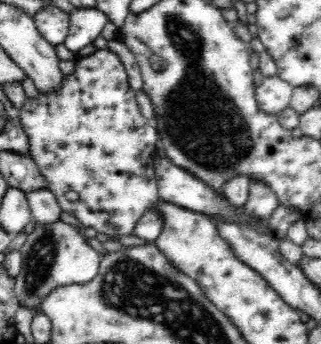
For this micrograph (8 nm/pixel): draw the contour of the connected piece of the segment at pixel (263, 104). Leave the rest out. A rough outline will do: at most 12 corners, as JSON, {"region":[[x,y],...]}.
{"region":[[265,77],[254,92],[258,109],[277,116],[291,104],[295,87]]}

